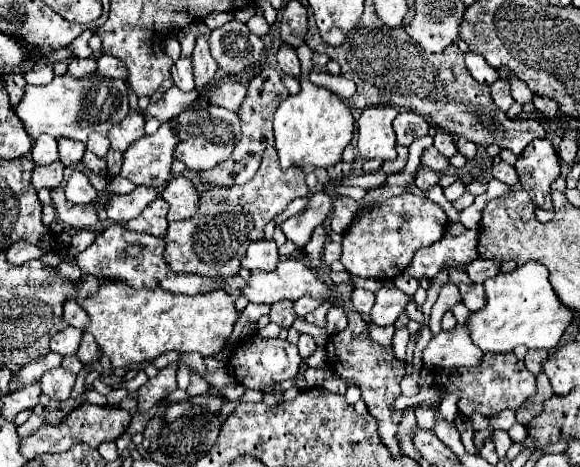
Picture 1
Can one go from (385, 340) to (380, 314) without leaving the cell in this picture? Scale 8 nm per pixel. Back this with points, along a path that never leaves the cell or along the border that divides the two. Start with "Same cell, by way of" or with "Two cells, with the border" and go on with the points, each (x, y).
Two cells, with the border (368, 321), (373, 322), (375, 325), (378, 325), (379, 327), (393, 326)

